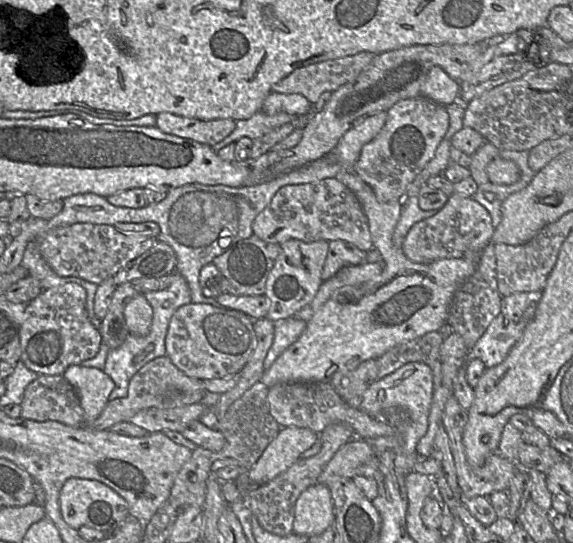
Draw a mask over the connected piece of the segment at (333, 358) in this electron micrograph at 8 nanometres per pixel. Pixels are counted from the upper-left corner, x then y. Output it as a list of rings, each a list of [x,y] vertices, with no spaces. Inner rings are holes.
[[[342,170],[335,178],[349,188],[357,197],[368,219],[373,248],[382,256],[383,270],[373,279],[356,286],[344,286],[336,290],[306,323],[300,337],[292,343],[261,376],[267,387],[286,382],[330,381],[336,374],[348,372],[368,359],[378,359],[389,349],[408,342],[447,323],[448,310],[456,290],[476,271],[478,257],[446,258],[429,263],[409,260],[393,243],[393,231],[401,215],[401,204],[397,201],[381,202],[373,189],[351,170]],[[339,294],[348,299],[347,304],[336,301]]]

